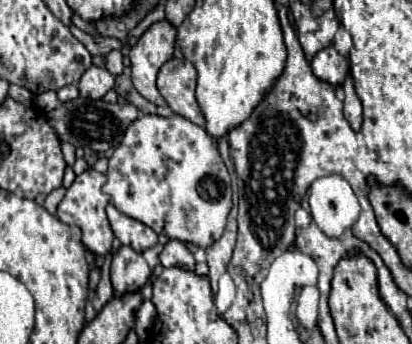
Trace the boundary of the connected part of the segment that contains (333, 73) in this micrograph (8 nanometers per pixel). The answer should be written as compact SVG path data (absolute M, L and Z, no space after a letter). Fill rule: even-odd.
M333 44L323 48L323 50L319 50L315 54L311 66L313 66L315 76L325 80L325 82L329 82L331 86L343 84L345 76L349 74L349 60L347 60L347 56L339 54Z

